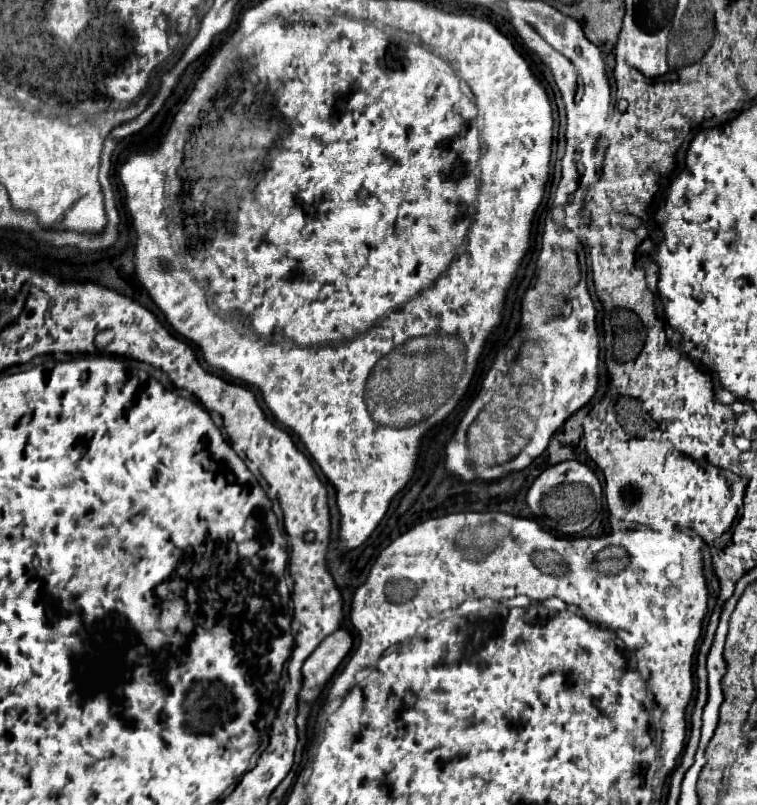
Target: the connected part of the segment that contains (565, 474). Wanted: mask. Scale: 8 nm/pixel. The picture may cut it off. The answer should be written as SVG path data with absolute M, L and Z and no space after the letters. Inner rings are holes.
M567 460L543 470L527 492L527 506L539 522L543 522L551 532L571 536L589 528L599 516L603 492L597 474L583 462Z

